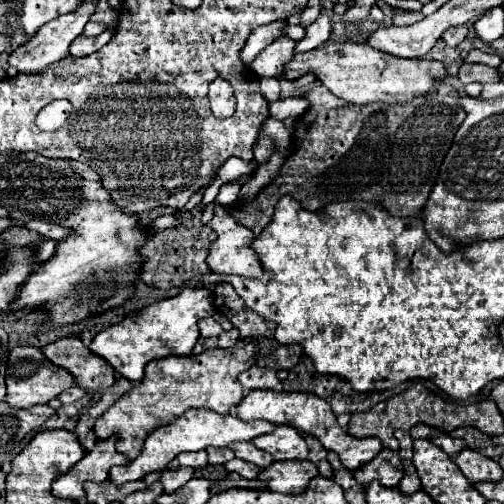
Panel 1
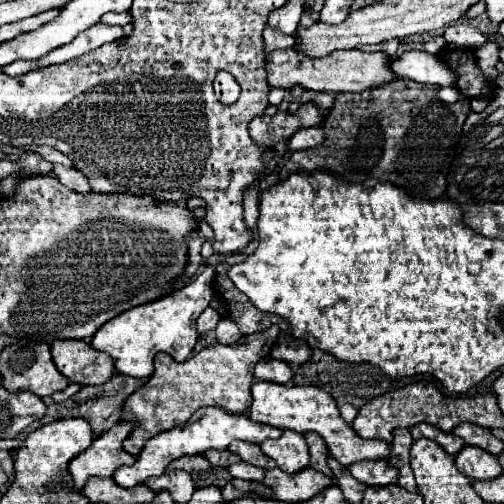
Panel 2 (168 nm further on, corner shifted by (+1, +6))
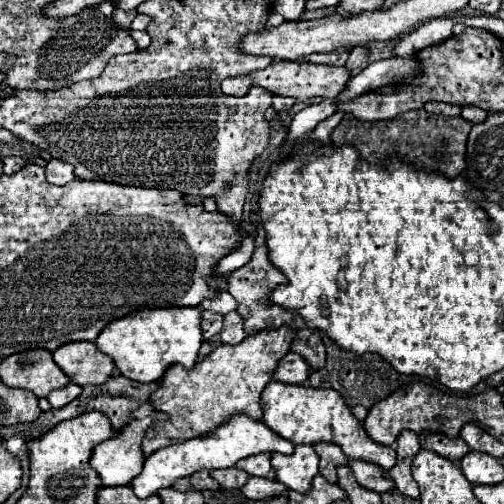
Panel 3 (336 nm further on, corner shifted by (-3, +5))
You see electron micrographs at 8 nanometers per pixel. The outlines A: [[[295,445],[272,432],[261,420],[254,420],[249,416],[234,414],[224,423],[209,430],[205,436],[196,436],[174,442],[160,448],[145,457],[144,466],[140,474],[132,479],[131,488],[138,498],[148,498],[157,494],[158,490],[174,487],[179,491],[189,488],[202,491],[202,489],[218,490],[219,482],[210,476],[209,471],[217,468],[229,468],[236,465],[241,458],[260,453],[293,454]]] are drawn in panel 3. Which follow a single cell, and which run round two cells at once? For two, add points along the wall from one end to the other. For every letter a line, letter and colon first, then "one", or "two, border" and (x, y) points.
A: two, border (209, 470), (206, 468), (198, 469), (194, 473), (182, 476), (173, 483), (173, 486)

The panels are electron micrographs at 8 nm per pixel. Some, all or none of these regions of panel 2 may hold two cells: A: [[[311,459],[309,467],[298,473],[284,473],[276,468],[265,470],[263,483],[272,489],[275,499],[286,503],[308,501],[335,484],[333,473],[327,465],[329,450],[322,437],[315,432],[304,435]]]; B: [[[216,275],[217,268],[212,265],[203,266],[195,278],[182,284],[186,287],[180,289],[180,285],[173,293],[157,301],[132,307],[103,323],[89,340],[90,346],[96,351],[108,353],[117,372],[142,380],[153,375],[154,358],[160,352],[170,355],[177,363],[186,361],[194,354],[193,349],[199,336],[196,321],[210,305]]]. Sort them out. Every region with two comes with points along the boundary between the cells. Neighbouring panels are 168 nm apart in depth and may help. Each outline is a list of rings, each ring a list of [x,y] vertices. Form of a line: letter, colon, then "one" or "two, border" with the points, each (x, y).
A: two, border (309, 466), (321, 472), (332, 478)
B: one

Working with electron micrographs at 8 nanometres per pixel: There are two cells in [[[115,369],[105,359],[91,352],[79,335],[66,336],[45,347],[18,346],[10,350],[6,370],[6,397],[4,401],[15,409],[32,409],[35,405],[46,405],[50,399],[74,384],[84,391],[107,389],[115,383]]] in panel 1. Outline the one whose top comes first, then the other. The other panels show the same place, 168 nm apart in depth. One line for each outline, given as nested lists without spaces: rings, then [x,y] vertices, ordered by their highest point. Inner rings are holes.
[[[79,335],[62,337],[42,347],[42,351],[55,366],[67,369],[74,377],[74,384],[86,392],[107,389],[116,381],[115,369],[91,352]]]
[[[18,346],[10,350],[6,370],[6,397],[4,401],[15,409],[32,409],[35,405],[46,405],[50,399],[74,385],[74,377],[63,367],[55,366],[43,355],[42,348]]]

